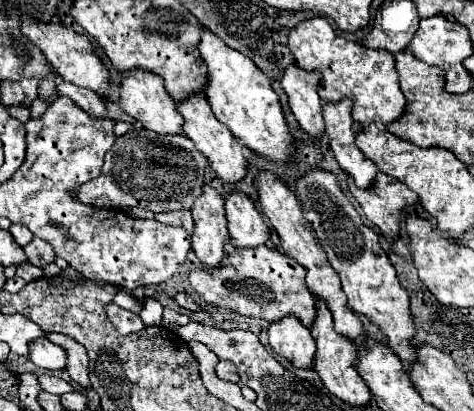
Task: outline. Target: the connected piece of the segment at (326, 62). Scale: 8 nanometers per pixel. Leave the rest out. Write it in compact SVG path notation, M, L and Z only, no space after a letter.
M313 16L299 22L299 26L289 30L289 48L295 56L295 62L305 70L321 72L319 96L327 102L339 102L341 98L353 100L353 120L361 126L371 122L381 122L387 126L397 120L405 110L405 96L399 88L395 60L391 52L371 50L363 44L349 42L337 36L323 16Z

